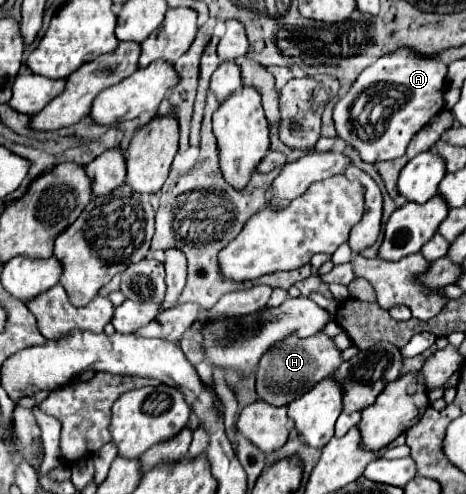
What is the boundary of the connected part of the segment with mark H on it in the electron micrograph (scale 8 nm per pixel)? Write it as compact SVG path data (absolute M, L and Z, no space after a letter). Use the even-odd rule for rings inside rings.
M317 332L309 338L297 338L291 334L289 338L285 338L285 342L271 346L261 356L261 362L257 366L257 396L269 402L271 406L291 404L295 398L309 392L317 382L331 376L341 362L343 360L341 360L339 348L323 332ZM289 384L295 384L295 386L289 386Z

